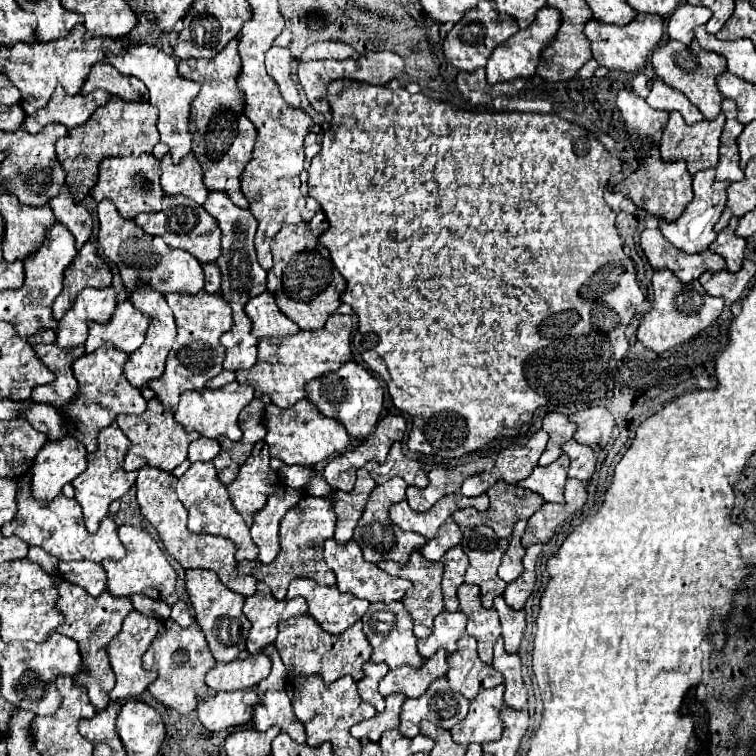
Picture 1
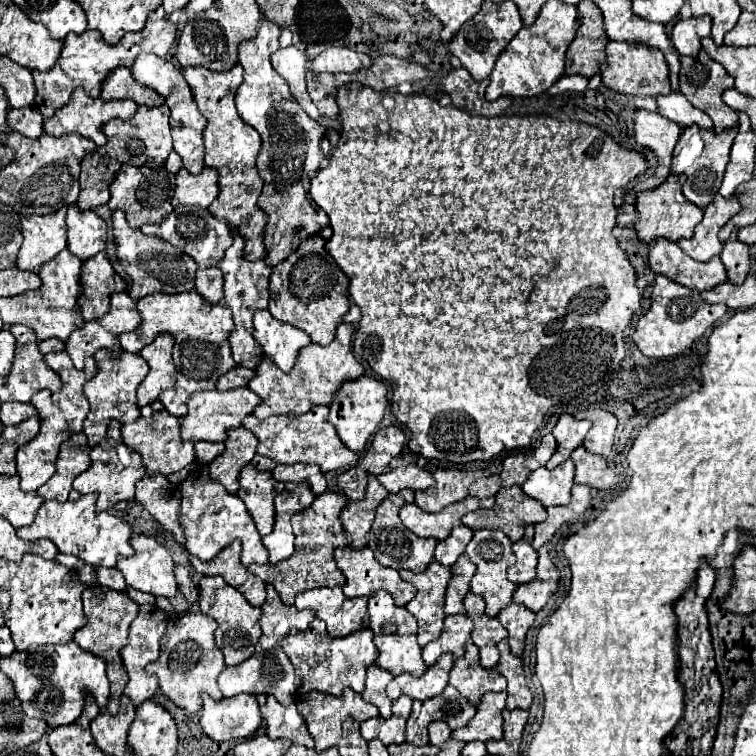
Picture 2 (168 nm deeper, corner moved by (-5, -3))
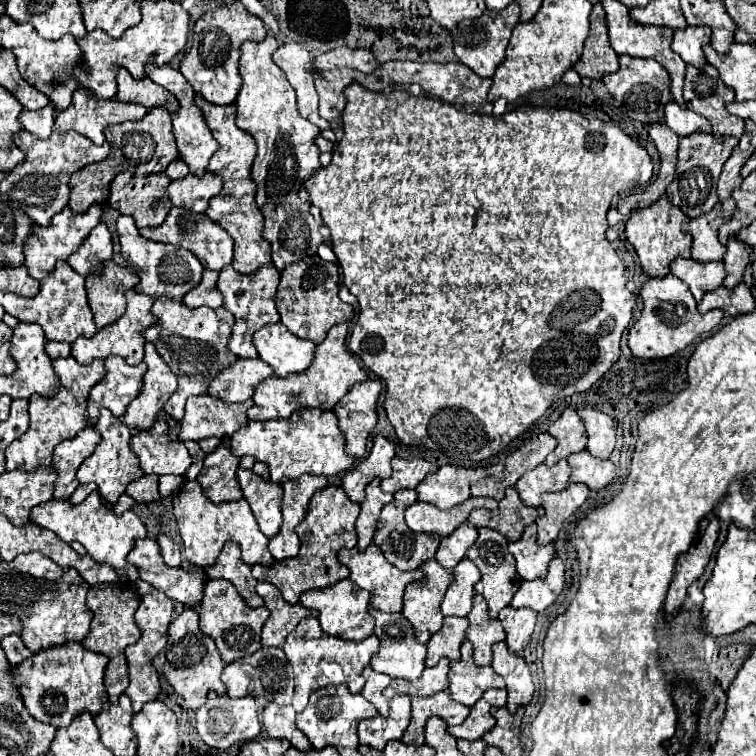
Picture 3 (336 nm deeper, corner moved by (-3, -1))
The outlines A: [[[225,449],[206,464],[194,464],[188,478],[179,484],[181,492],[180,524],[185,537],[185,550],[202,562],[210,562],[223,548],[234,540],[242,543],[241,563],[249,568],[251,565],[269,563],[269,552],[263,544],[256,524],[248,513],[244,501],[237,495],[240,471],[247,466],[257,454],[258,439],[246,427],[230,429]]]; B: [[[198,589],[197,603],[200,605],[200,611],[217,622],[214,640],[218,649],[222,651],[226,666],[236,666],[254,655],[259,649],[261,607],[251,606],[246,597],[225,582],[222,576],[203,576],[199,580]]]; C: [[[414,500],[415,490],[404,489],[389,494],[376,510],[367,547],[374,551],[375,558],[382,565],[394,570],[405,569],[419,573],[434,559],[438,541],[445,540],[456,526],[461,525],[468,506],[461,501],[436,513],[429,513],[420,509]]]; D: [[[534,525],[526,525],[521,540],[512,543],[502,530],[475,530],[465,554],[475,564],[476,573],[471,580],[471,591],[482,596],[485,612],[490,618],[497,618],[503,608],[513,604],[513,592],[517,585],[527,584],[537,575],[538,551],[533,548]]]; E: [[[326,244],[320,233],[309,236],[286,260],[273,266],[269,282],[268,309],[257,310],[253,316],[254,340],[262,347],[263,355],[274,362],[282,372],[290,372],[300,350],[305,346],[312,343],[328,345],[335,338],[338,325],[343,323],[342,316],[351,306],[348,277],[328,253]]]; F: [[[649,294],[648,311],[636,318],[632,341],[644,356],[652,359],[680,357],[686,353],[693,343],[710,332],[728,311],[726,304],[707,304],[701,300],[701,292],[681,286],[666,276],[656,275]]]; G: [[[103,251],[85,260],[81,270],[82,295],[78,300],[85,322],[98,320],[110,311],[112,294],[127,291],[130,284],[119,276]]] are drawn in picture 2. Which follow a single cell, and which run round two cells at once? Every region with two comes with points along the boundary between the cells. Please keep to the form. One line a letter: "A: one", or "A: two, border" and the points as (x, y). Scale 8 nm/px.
A: two, border (208, 465), (208, 475), (215, 481), (218, 481), (230, 493), (236, 495)
B: one
C: two, border (413, 503), (406, 503), (399, 510), (399, 519), (419, 537), (433, 537), (437, 541)
D: two, border (512, 543), (511, 551), (515, 559), (506, 570), (506, 576), (516, 585)
E: two, border (268, 309), (273, 317), (301, 329), (313, 342)
F: one
G: one

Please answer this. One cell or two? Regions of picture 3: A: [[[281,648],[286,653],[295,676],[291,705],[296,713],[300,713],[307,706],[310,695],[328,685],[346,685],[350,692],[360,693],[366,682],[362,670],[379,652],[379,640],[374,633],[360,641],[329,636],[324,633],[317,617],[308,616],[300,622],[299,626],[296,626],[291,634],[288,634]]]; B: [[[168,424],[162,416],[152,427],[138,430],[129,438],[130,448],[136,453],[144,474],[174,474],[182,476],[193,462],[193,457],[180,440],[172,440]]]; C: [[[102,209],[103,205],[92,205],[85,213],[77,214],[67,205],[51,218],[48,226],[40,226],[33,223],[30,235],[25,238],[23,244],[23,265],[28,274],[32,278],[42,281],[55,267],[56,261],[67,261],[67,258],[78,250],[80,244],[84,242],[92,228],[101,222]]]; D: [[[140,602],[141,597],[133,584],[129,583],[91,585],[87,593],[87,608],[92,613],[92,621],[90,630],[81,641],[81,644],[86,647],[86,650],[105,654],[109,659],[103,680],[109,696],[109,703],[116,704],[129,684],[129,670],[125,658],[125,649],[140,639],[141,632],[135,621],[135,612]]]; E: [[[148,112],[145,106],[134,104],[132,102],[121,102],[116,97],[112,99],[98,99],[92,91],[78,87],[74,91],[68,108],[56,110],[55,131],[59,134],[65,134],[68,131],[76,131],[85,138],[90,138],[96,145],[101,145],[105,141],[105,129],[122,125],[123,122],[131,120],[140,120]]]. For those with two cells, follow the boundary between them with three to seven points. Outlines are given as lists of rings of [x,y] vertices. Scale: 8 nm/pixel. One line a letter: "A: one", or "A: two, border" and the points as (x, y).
A: one
B: one
C: one
D: one
E: one

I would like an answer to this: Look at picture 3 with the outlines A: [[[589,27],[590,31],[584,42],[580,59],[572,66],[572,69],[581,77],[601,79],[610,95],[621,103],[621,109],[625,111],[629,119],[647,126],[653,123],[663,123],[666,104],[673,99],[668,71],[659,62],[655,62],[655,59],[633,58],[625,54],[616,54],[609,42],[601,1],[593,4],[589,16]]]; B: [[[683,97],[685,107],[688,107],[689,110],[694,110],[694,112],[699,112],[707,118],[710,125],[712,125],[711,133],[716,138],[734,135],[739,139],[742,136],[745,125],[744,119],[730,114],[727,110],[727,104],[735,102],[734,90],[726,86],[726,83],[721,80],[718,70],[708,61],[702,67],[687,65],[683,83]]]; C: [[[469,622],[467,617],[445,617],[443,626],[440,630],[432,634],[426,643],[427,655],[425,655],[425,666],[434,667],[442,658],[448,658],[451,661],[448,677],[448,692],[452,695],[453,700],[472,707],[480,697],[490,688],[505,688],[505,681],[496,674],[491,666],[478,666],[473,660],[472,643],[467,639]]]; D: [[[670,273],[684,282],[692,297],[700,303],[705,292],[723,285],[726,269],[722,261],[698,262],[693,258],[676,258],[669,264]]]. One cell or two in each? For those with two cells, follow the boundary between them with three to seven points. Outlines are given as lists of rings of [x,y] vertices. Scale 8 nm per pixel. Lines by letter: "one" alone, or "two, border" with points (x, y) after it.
A: two, border (619, 55), (617, 70), (607, 72), (601, 79)
B: one
C: two, border (467, 639), (460, 647), (460, 657), (451, 661)
D: one

